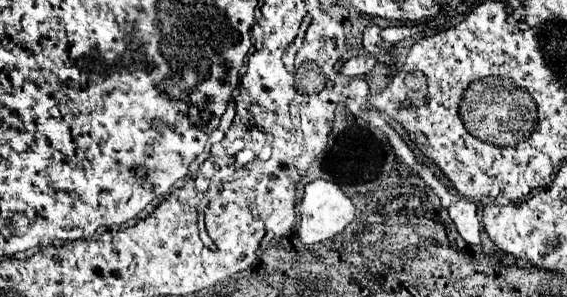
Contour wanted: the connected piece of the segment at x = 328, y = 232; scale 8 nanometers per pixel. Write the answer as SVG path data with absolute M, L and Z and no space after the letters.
M314 180L304 186L304 198L300 204L300 226L296 230L296 236L304 244L316 244L316 242L328 240L340 234L354 220L354 214L356 214L356 208L352 200L342 192L338 184L326 182L326 180Z

